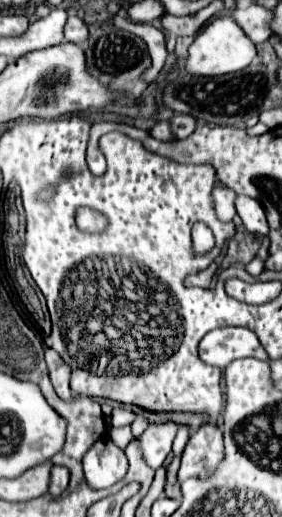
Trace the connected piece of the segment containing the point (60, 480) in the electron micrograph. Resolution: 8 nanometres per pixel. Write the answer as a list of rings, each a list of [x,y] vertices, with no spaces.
[[[55,465],[53,471],[51,471],[49,493],[51,493],[53,497],[59,497],[59,495],[65,491],[67,483],[69,483],[69,469],[67,469],[67,467],[59,467],[59,465]]]

